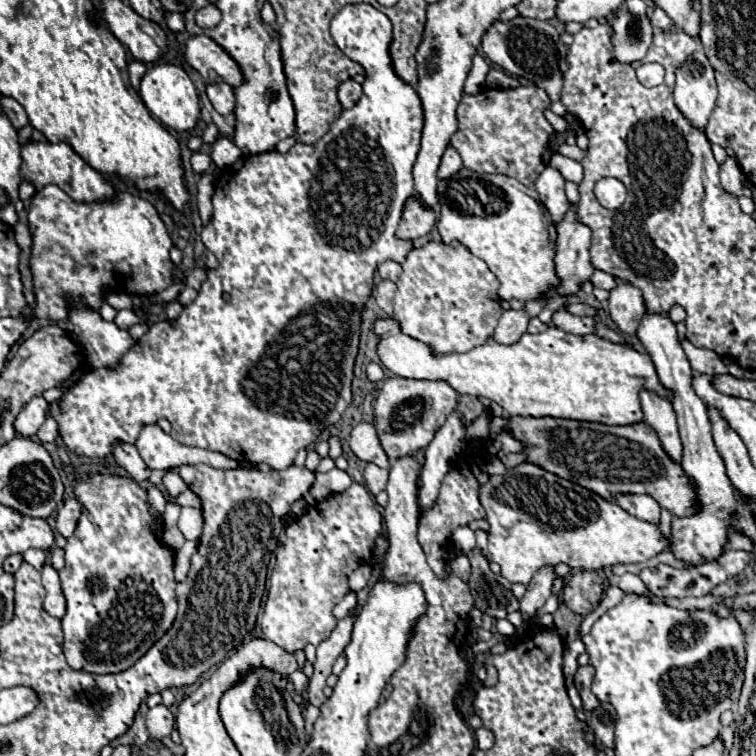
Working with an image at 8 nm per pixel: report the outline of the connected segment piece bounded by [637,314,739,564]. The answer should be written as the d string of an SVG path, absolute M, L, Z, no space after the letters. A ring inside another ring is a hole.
M645 314L639 328L637 328L637 338L641 340L643 348L651 356L661 384L667 390L671 390L671 404L673 404L673 410L677 414L679 436L683 442L681 466L691 476L691 480L699 492L699 502L701 502L699 514L695 514L691 518L673 518L673 524L671 524L673 546L671 546L671 550L675 552L677 558L687 560L691 564L699 564L703 560L715 560L715 556L721 554L721 548L727 542L729 520L731 520L731 514L737 510L739 502L735 500L733 486L725 474L723 460L715 450L715 442L711 438L711 422L707 418L707 406L703 404L703 400L699 400L699 396L695 396L693 370L691 370L689 360L679 344L675 324L671 322L669 316Z

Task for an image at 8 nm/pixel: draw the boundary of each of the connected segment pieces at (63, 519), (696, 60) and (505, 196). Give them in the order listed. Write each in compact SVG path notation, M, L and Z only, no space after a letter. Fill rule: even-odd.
M75 498L65 500L65 504L59 508L57 518L55 518L55 526L61 536L69 538L73 534L73 530L77 528L77 520L81 516L81 510L83 510L83 506Z
M693 52L675 72L675 104L695 124L705 128L717 100L717 82L705 52Z
M469 168L449 180L439 180L439 220L437 230L445 244L459 242L477 258L481 258L489 270L501 282L499 296L503 300L517 298L521 302L535 298L547 288L557 286L553 254L555 254L555 224L547 216L547 210L539 204L535 188L523 186L517 180L503 174L477 174Z

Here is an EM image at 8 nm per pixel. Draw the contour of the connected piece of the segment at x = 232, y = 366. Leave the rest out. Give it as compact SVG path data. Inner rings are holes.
M347 4L331 20L331 36L335 44L349 58L357 58L357 62L365 68L367 76L363 82L363 96L357 100L353 108L343 108L341 114L331 124L331 130L323 138L319 138L315 144L297 142L295 148L291 148L287 154L271 150L271 152L263 152L255 156L241 156L235 164L225 166L219 172L217 182L215 182L215 194L213 194L215 210L209 224L201 232L205 248L215 254L215 258L219 260L219 266L215 270L207 270L207 280L203 282L197 298L189 306L183 308L179 318L155 322L151 330L127 350L127 354L119 360L115 368L95 368L95 370L85 372L79 378L79 382L75 382L67 390L63 398L51 402L51 416L59 424L61 440L77 456L111 458L115 442L135 444L141 430L147 424L155 424L159 418L167 418L171 422L171 436L181 444L215 450L229 458L235 458L237 462L251 462L251 464L267 462L275 470L285 470L293 466L299 448L309 448L313 442L317 442L321 432L329 428L331 424L335 424L345 412L345 408L351 404L351 378L353 378L353 362L355 362L357 346L359 346L361 310L373 292L375 272L385 260L403 264L407 254L415 248L413 240L401 240L395 236L395 232L399 228L407 200L415 194L411 168L419 152L419 140L421 140L421 128L423 128L423 106L417 92L409 84L399 80L393 72L391 58L389 58L391 22L383 12L379 12L371 4ZM223 284L229 284L229 294L231 294L229 302L223 300L223 292L225 292Z

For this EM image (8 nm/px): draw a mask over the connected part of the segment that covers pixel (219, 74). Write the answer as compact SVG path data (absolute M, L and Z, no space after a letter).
M209 36L189 38L185 42L183 58L207 80L207 84L225 82L229 86L239 86L243 82L239 66Z

